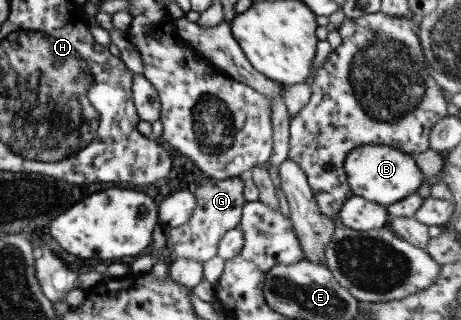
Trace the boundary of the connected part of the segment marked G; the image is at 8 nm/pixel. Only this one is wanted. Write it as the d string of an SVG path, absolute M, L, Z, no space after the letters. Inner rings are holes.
M242 177L231 180L213 180L211 178L207 183L197 187L194 193L197 207L195 207L193 215L189 217L187 224L167 228L169 246L173 247L172 258L185 257L204 264L205 261L217 256L219 243L225 233L234 229L241 221L242 211L247 203L245 195L243 195L243 188L245 188L245 181Z

